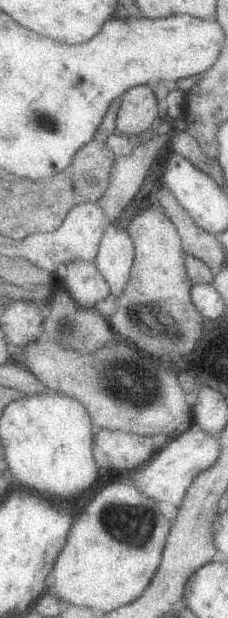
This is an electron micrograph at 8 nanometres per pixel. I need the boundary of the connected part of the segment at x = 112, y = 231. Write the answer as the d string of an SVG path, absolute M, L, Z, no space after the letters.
M111 224L105 232L101 254L97 256L95 264L111 284L113 296L119 298L121 292L125 292L129 280L133 278L131 272L135 266L135 244L129 230Z

